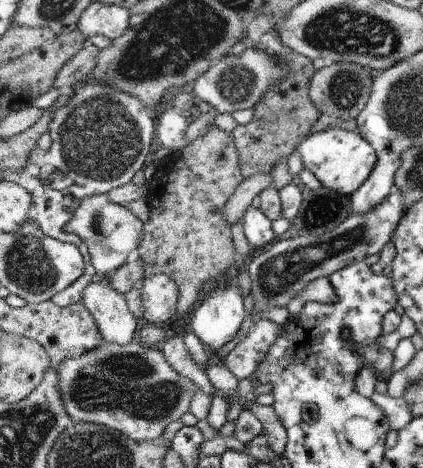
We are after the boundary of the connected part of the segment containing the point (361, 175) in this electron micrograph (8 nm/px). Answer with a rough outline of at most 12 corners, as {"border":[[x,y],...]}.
{"border":[[355,128],[304,134],[296,147],[322,186],[354,194],[378,162]]}

